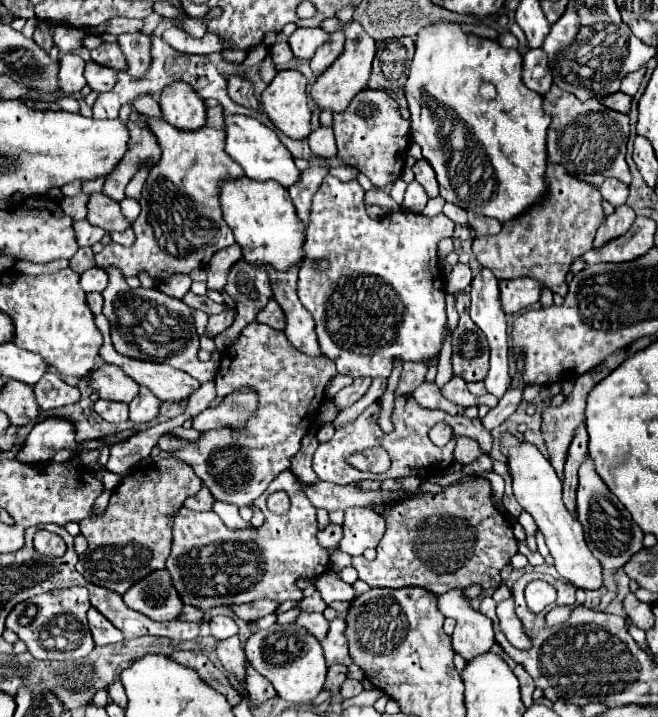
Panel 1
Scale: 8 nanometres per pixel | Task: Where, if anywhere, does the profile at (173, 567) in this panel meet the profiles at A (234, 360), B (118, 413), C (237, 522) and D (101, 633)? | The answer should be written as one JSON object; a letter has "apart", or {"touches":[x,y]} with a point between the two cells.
{"A":{"touches":[269,485]},"B":"apart","C":{"touches":[225,524]},"D":"apart"}

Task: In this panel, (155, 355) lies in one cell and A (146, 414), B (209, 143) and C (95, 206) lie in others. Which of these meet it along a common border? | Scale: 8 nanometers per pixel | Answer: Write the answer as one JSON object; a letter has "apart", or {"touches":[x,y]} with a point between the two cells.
{"A":"apart","B":{"touches":[117,268]},"C":"apart"}

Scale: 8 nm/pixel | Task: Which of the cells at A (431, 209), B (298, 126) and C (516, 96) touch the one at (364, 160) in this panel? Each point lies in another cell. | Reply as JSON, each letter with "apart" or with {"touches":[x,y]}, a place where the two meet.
{"A":"apart","B":"apart","C":{"touches":[409,129]}}

